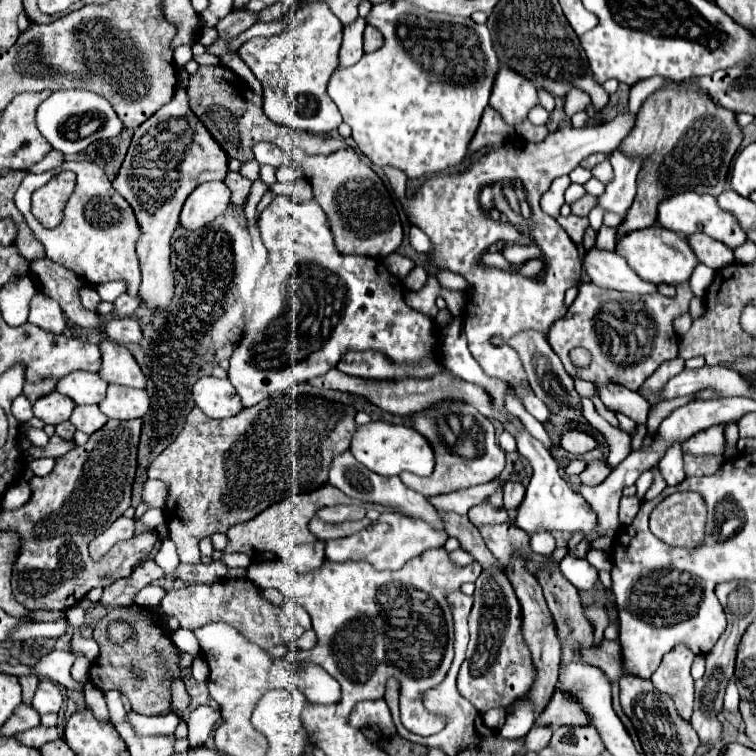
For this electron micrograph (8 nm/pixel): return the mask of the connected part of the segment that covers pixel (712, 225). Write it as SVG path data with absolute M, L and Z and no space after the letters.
M677 194L671 200L661 202L657 222L661 226L671 228L675 232L681 232L685 236L687 234L695 234L695 232L703 232L703 234L707 234L707 236L711 236L711 238L727 244L733 250L747 240L747 236L741 230L741 224L737 222L737 218L731 212L723 210L717 204L717 200L713 196L709 196L709 194Z

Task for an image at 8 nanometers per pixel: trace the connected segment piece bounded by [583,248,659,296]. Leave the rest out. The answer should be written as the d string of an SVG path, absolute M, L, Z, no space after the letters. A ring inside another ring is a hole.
M591 248L583 258L583 266L591 282L595 282L597 286L641 296L651 296L659 292L655 284L639 278L629 268L627 260L617 252L601 252L597 248Z

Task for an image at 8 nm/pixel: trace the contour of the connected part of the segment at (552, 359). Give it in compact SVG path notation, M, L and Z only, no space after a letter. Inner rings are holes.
M525 330L519 332L517 336L513 336L509 340L509 344L519 352L523 368L527 372L527 380L535 392L537 398L541 398L551 412L565 416L567 420L581 420L579 414L579 394L573 388L573 378L565 372L561 360L557 358L557 354L553 354L553 348L547 342L547 336L543 332L535 332L535 330Z

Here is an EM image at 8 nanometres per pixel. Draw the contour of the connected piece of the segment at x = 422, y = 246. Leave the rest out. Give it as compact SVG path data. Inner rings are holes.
M411 228L411 246L417 250L417 252L431 252L433 248L433 242L429 242L429 238L419 230L419 228Z

